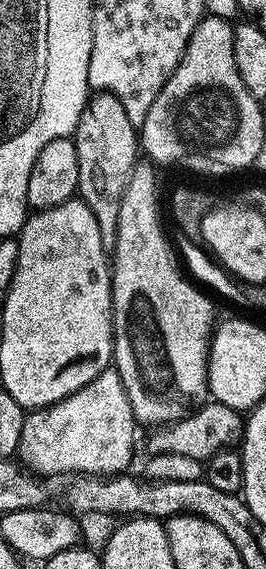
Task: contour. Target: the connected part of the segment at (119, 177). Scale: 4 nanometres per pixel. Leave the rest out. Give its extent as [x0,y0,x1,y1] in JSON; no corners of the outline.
[75,93,139,246]

